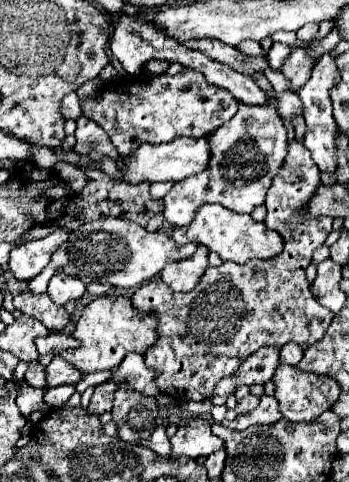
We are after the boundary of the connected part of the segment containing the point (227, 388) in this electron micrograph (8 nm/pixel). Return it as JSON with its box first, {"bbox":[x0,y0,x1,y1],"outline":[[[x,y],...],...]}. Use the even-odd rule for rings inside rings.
{"bbox":[215,347,279,395],"outline":[[[261,347],[255,353],[251,353],[229,379],[219,381],[219,387],[215,387],[215,395],[229,395],[243,383],[253,385],[271,381],[279,365],[279,351],[279,347]]]}

